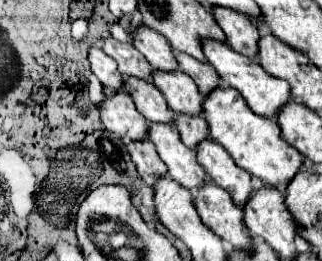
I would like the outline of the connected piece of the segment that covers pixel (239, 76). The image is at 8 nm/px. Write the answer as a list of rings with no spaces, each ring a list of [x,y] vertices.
[[[206,39],[200,41],[202,43],[202,51],[206,55],[206,61],[216,69],[216,73],[220,75],[222,85],[226,87],[234,87],[240,91],[240,95],[246,99],[248,107],[264,117],[276,115],[280,111],[280,107],[284,107],[284,103],[290,101],[290,87],[288,83],[284,83],[284,79],[276,79],[272,75],[268,75],[256,59],[248,59],[240,53],[236,53],[234,49],[230,49],[226,43],[216,41],[216,39]]]

